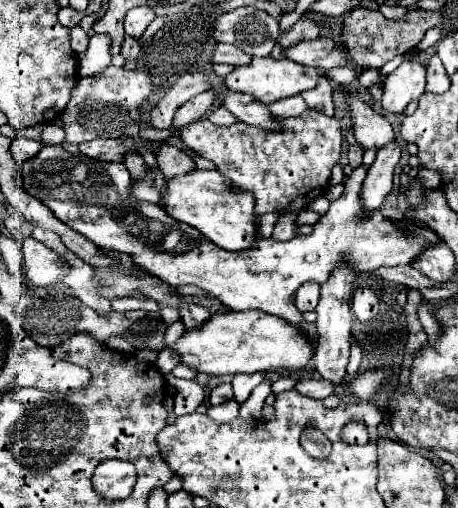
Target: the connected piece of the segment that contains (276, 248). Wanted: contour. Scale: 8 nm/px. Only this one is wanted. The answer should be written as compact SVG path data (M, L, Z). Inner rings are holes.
M58 145L42 147L36 157L20 163L18 169L22 189L48 205L60 221L82 233L96 247L130 255L136 267L168 285L196 285L232 311L260 309L298 325L314 347L316 325L306 323L292 301L302 283L312 281L322 285L328 281L328 273L340 265L340 259L348 261L352 269L360 269L360 273L370 273L378 267L410 265L424 247L438 241L438 235L430 229L420 229L406 221L404 225L394 223L384 219L380 211L364 213L360 209L360 185L368 173L364 165L352 171L344 183L344 193L330 205L330 211L314 225L308 237L300 235L286 243L258 239L254 247L244 251L220 249L196 229L168 217L160 205L132 197L128 185L130 173L122 161L92 161L82 153L68 153Z

